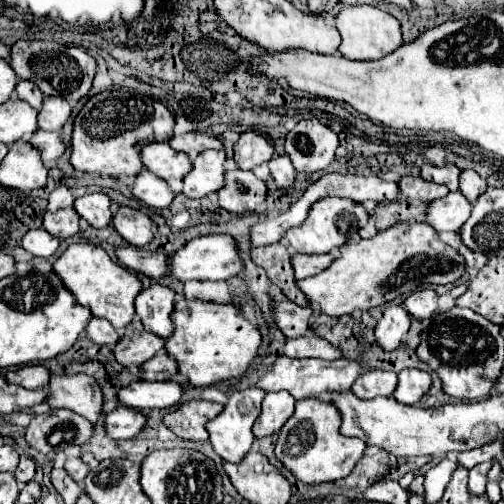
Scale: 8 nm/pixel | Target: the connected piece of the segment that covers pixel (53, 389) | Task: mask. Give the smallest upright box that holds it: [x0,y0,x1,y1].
[47,375,103,423]

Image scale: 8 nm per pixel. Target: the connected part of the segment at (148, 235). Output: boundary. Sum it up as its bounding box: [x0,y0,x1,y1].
[113,207,155,247]

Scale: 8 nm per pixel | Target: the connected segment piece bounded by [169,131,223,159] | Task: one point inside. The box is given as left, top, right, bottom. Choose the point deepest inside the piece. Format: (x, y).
(191, 143)

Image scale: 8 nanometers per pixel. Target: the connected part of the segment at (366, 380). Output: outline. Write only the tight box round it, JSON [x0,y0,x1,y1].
[351,369,397,399]

